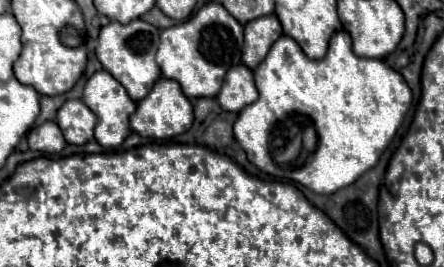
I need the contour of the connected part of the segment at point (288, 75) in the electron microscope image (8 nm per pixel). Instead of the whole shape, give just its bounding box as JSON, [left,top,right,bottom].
[233,31,411,195]

